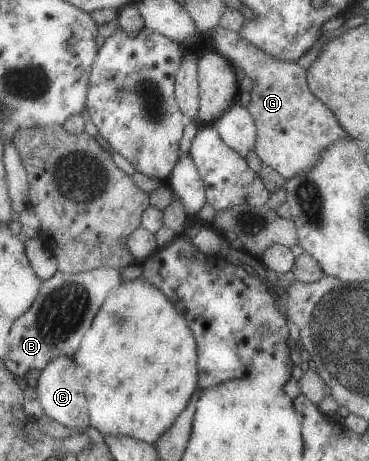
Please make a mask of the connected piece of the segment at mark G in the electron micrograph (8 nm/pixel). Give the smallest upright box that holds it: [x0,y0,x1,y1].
[206,25,349,180]

